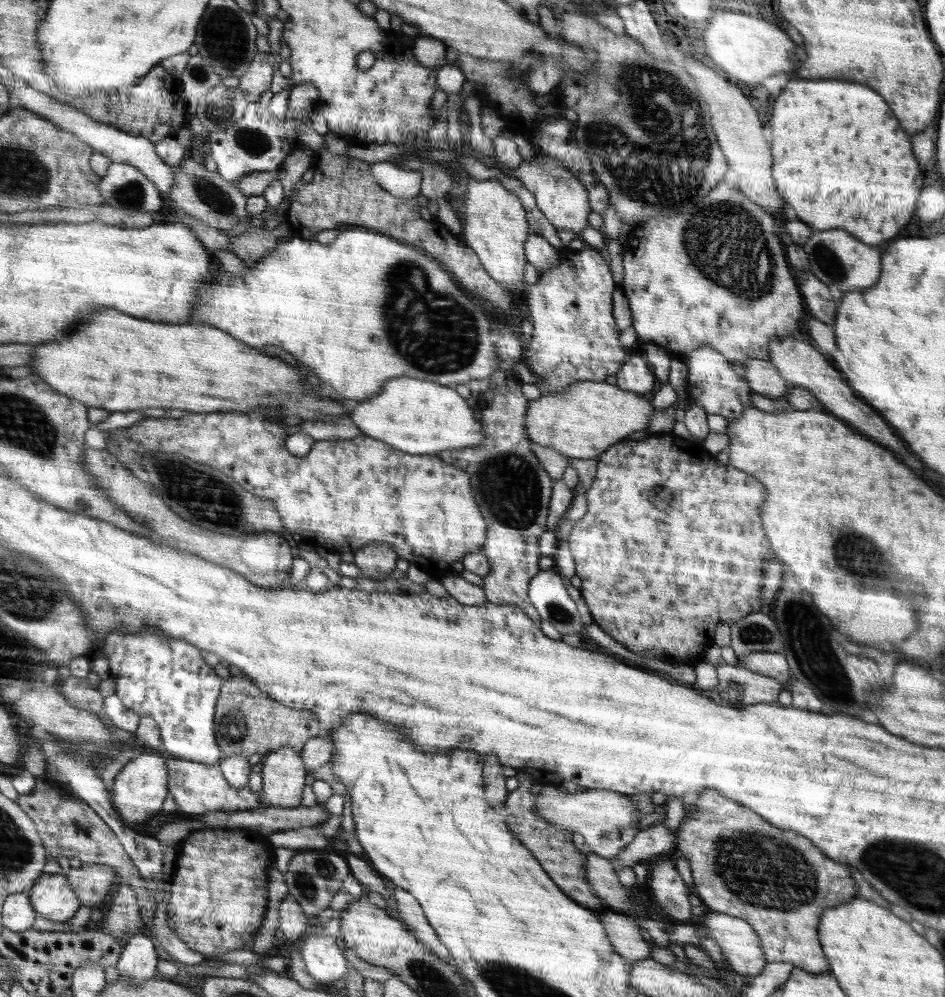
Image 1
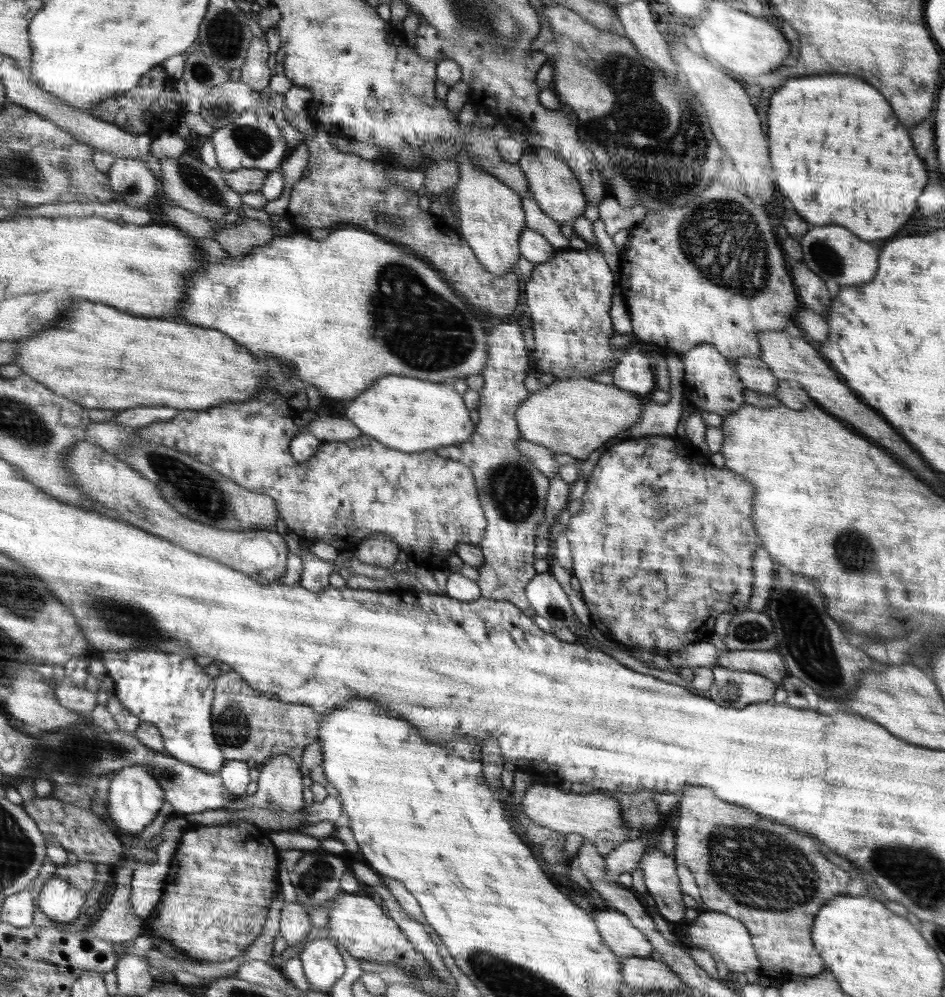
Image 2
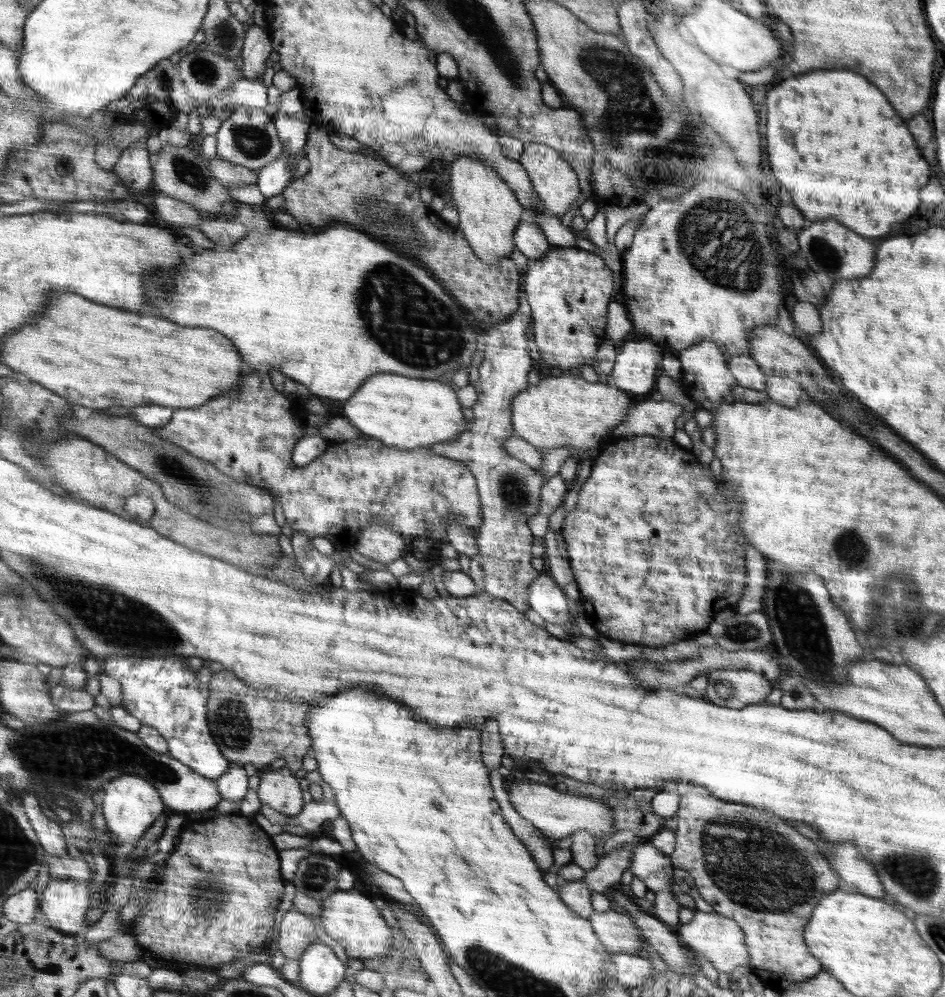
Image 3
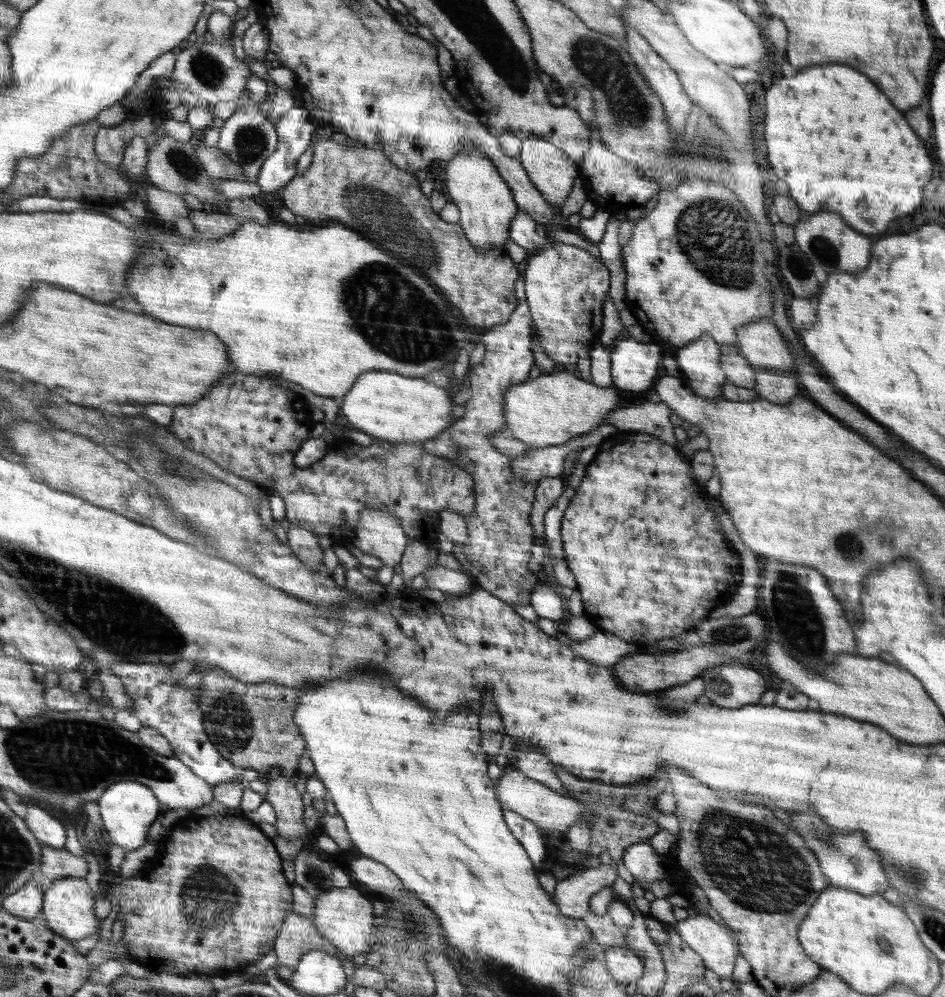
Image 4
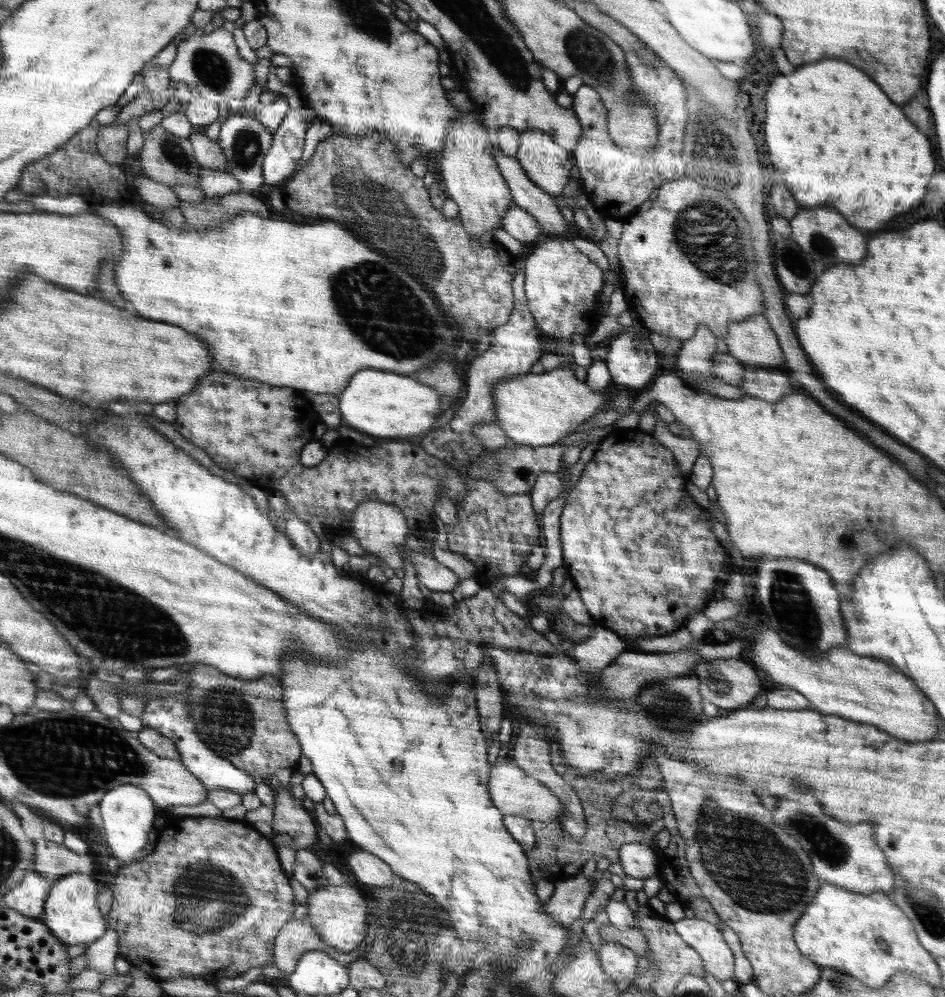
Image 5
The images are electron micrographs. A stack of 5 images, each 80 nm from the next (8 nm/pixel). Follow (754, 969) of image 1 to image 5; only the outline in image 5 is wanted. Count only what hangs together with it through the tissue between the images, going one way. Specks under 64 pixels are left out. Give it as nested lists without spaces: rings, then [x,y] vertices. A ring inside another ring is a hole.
[[[684,917],[675,923],[679,934],[703,959],[703,967],[718,981],[730,980],[734,968],[732,948],[726,943],[721,929],[711,921]]]

